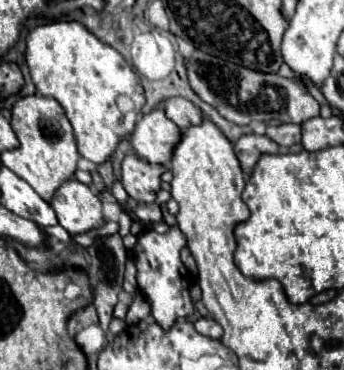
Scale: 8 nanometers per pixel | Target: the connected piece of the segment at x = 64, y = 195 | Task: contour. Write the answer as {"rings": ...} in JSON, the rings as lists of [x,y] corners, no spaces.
{"rings":[[[66,180],[52,196],[50,206],[64,230],[70,234],[88,232],[104,224],[102,202],[90,190],[90,186],[78,180]]]}

